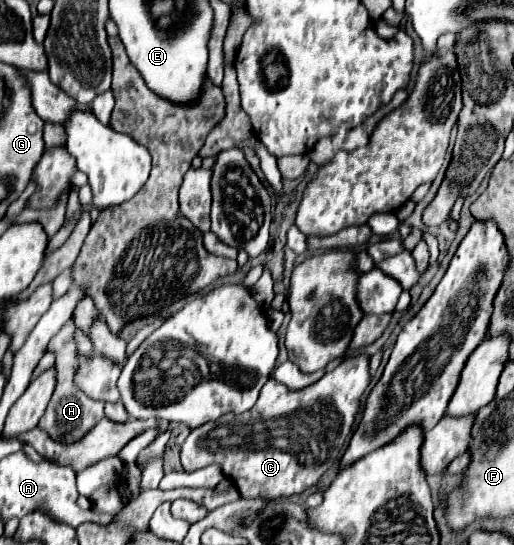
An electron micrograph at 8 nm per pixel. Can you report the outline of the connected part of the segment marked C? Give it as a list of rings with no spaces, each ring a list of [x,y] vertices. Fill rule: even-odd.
[[[356,355],[356,357],[346,357],[334,371],[326,373],[320,381],[314,385],[302,389],[302,391],[288,391],[282,383],[278,383],[274,377],[262,387],[262,393],[256,401],[256,405],[248,413],[258,413],[258,415],[226,415],[222,421],[216,423],[206,423],[194,431],[190,431],[188,439],[182,445],[180,459],[184,471],[196,471],[202,469],[210,463],[218,463],[224,471],[226,477],[236,485],[242,497],[254,499],[254,497],[270,497],[270,499],[280,499],[280,497],[290,497],[290,495],[300,495],[302,491],[314,487],[320,477],[340,461],[340,457],[346,451],[348,437],[354,429],[356,415],[360,411],[360,399],[368,387],[368,357],[366,355]],[[262,419],[262,421],[274,421],[278,423],[276,427],[254,427],[252,421]]]

